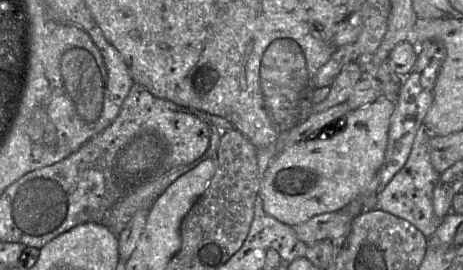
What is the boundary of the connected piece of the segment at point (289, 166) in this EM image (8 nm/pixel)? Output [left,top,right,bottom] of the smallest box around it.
[259,96,394,227]

